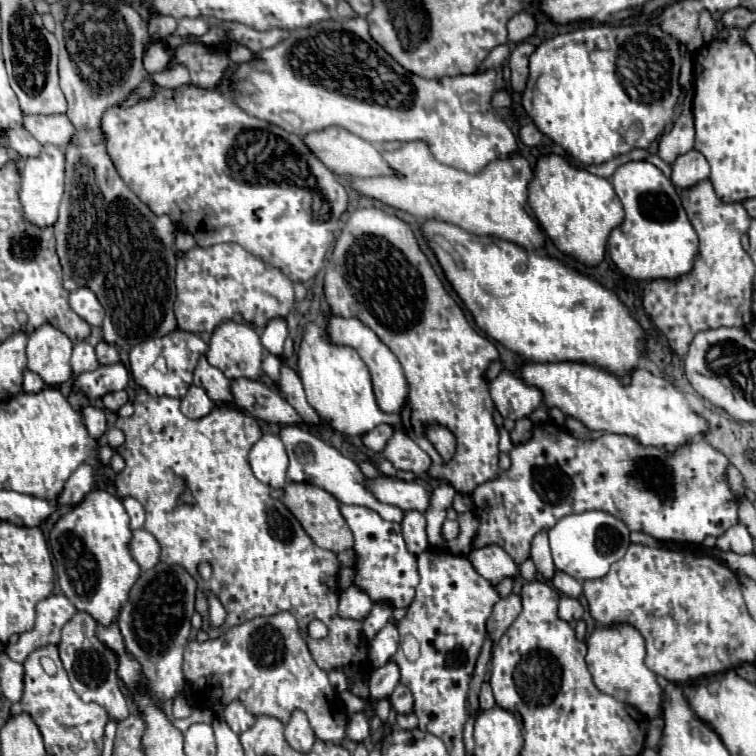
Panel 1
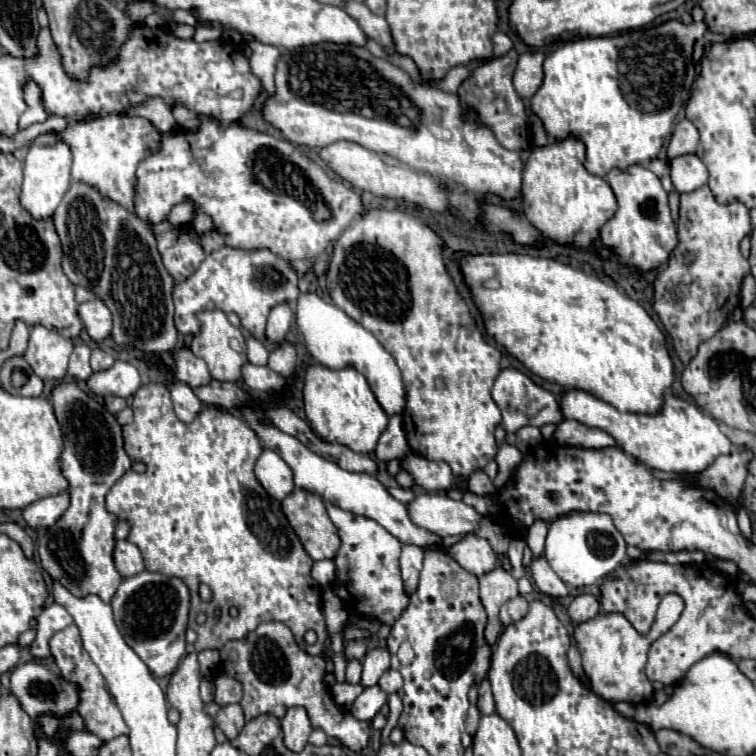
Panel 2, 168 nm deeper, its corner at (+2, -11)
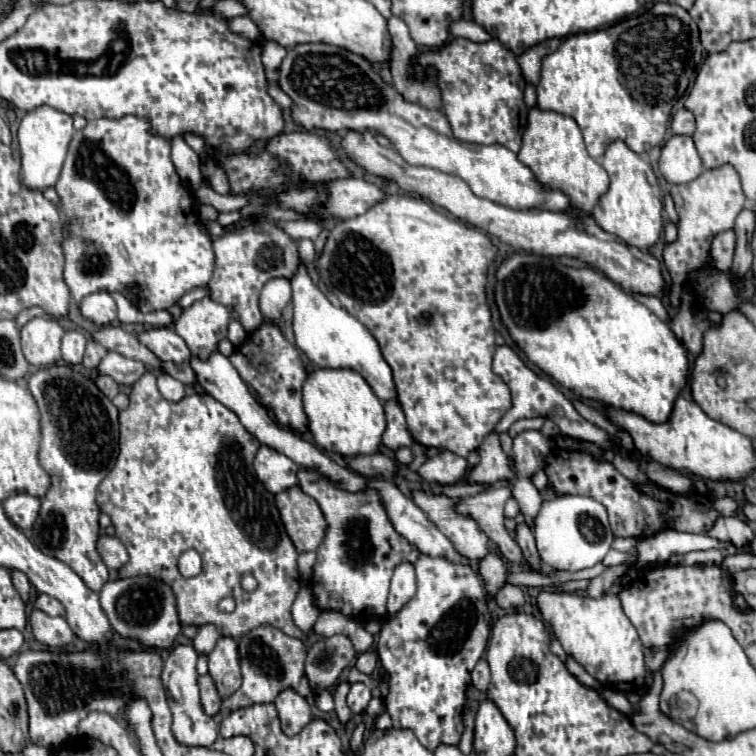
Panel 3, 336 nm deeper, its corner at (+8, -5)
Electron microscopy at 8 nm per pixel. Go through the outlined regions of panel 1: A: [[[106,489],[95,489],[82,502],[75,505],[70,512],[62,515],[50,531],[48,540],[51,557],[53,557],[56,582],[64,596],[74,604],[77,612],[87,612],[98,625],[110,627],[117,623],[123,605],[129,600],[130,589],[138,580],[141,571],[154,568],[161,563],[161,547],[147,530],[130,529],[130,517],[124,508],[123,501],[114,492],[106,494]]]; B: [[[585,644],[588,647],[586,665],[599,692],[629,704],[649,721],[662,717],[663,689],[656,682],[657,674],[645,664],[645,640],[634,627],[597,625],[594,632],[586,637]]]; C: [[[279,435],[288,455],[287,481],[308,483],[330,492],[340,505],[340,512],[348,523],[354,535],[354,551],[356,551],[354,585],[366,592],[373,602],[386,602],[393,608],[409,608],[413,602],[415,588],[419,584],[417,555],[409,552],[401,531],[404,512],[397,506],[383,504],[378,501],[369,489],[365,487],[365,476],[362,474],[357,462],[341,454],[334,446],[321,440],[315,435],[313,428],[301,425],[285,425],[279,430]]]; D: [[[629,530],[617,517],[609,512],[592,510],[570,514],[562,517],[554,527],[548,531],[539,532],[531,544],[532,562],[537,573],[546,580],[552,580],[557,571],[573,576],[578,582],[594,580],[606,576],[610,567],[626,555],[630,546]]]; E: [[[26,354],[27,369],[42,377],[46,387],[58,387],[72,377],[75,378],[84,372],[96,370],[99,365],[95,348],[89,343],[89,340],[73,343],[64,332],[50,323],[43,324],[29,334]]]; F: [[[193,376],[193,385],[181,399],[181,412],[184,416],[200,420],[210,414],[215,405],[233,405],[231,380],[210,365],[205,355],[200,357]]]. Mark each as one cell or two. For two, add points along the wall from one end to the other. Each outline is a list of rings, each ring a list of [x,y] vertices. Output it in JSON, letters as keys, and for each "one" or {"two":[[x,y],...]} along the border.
{"A":{"two":[[133,530],[129,539],[129,551],[131,557],[141,570]]},"B":"one","C":{"two":[[341,504],[365,505],[373,509],[382,518],[400,523]]},"D":{"two":[[547,531],[550,554],[557,570]]},"E":{"two":[[73,343],[69,357],[73,376]]},"F":{"two":[[193,385],[201,387],[215,404]]}}

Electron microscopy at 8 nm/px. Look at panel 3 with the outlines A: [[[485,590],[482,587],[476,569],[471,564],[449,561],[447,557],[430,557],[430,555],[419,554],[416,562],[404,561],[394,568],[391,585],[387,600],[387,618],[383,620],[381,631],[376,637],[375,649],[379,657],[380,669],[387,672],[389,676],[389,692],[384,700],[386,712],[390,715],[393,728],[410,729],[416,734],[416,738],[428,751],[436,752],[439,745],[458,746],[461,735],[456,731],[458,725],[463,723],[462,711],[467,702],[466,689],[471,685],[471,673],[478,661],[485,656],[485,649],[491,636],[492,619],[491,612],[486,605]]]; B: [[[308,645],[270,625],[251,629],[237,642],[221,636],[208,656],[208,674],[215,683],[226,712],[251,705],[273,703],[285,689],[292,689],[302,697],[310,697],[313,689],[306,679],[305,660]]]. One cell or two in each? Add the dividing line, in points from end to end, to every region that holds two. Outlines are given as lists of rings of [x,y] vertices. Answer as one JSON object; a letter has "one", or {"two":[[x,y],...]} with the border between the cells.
{"A":{"two":[[413,564],[416,590],[399,609],[387,616]]},"B":{"two":[[237,642],[236,648],[241,683],[228,699],[223,700]]}}

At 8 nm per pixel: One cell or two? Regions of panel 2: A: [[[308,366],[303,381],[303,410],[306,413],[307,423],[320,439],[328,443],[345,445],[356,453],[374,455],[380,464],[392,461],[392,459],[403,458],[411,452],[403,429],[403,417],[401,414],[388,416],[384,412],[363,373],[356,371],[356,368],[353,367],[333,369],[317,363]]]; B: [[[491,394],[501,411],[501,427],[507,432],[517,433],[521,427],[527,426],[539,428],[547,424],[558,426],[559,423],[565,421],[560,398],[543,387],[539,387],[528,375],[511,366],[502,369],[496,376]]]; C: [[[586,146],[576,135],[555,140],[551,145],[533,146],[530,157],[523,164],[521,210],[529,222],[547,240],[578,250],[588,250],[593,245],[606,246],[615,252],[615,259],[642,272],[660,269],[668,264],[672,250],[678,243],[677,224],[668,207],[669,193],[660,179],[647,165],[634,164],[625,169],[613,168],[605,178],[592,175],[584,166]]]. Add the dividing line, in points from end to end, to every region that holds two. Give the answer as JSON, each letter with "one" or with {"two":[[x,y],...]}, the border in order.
{"A":{"two":[[389,416],[388,422],[376,443],[374,454]]},"B":"one","C":{"two":[[605,178],[615,196],[616,210],[599,229],[599,242]]}}

